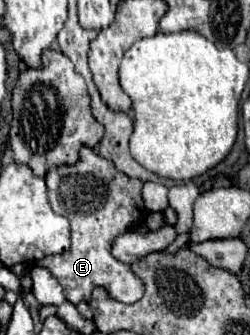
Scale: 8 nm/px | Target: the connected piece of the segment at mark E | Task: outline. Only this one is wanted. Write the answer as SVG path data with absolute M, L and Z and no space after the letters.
M81 147L79 161L73 165L51 167L45 175L49 201L55 213L63 215L71 223L71 249L63 255L49 255L37 261L37 265L51 271L51 275L63 285L65 297L77 305L91 299L95 285L105 287L111 297L123 303L135 303L143 297L143 283L131 273L131 267L111 257L111 241L131 229L133 223L145 219L147 211L141 199L141 179L131 179L121 173L111 159L97 155L89 147Z

